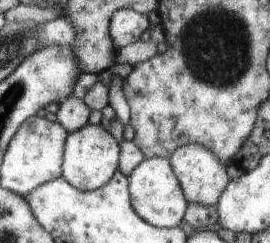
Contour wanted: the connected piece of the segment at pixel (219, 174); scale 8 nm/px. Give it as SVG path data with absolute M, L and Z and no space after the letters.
M186 144L169 158L191 204L216 205L230 184L229 167L202 144Z

